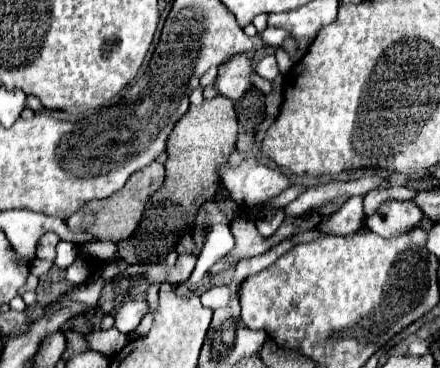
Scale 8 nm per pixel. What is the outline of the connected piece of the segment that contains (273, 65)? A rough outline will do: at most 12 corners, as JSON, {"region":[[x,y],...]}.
{"region":[[275,56],[261,58],[255,66],[261,78],[273,82],[279,76]]}

